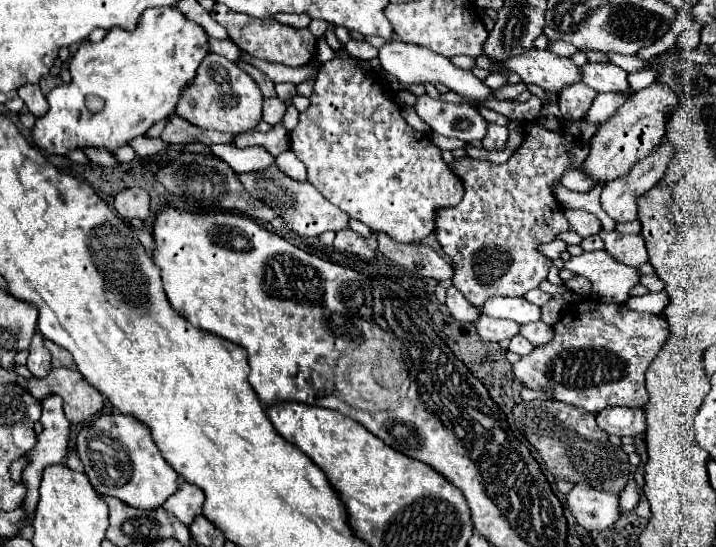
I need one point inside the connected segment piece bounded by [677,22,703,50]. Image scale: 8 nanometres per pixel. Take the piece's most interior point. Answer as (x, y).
(689, 39)

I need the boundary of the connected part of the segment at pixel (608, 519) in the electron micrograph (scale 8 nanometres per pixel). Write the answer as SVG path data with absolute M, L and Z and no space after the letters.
M577 484L567 494L567 504L577 524L585 530L605 530L619 518L619 496Z

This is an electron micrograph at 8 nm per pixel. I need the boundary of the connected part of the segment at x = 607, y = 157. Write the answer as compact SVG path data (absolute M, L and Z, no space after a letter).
M659 82L633 94L617 110L617 114L591 138L591 152L585 160L585 174L589 174L595 182L609 182L625 176L639 160L647 158L661 144L665 136L667 114L675 104L677 96L671 92L671 88Z

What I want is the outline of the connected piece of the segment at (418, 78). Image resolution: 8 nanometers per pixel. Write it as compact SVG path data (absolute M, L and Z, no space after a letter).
M393 38L391 42L387 42L379 48L377 58L389 74L399 78L403 88L409 86L409 84L425 84L425 82L437 84L437 82L441 82L441 84L449 86L449 90L453 90L461 96L467 96L469 100L485 100L485 98L493 96L493 92L485 84L481 84L481 80L475 78L469 70L455 68L449 58L445 58L441 54L435 54L433 50L427 50L425 46L417 46L417 44L409 44L409 42L401 42L401 40Z

